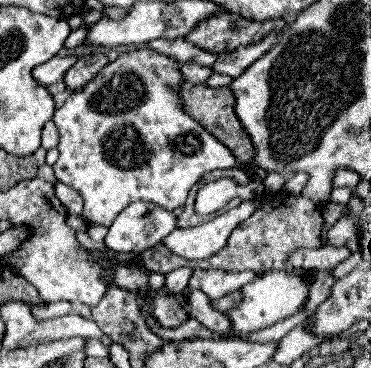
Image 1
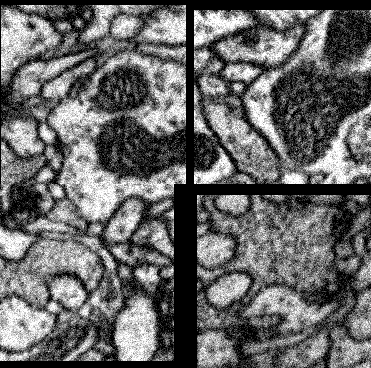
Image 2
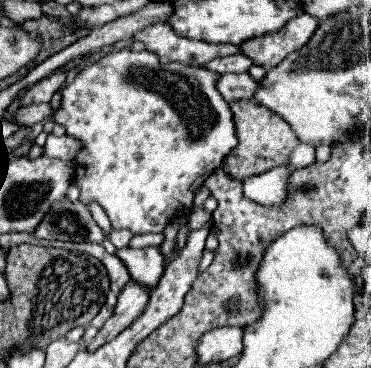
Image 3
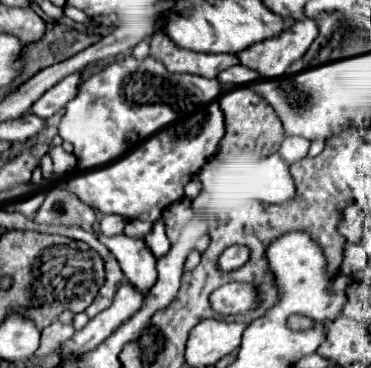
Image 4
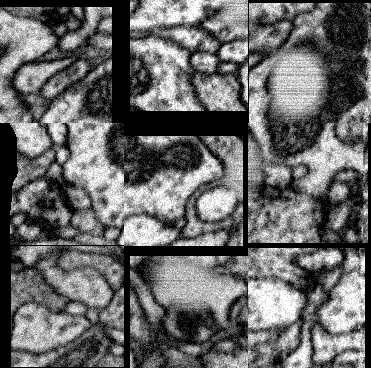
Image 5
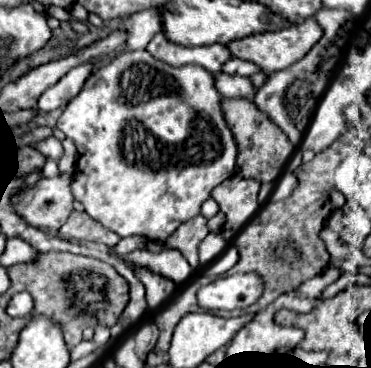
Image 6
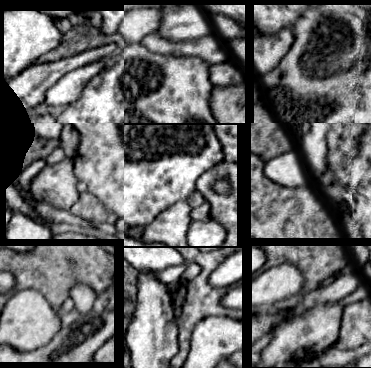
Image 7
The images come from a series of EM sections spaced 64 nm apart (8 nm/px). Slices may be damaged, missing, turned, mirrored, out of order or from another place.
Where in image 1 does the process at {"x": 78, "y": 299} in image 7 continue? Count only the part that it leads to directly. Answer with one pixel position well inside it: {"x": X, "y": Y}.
{"x": 51, "y": 258}

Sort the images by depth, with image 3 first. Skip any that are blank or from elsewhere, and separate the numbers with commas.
3, 4, 6, 7, 2, 5, 1

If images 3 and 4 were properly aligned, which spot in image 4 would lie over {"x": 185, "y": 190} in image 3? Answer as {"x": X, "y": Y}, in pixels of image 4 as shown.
{"x": 180, "y": 179}

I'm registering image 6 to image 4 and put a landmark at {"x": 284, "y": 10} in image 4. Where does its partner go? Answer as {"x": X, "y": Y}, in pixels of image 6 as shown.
{"x": 289, "y": 9}

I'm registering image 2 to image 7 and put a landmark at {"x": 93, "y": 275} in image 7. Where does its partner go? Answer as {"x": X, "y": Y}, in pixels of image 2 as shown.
{"x": 82, "y": 280}

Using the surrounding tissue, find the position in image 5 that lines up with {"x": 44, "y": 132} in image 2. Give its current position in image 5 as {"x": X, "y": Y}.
{"x": 54, "y": 127}

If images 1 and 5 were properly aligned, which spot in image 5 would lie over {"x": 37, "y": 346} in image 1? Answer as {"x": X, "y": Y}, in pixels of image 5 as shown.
{"x": 48, "y": 344}

